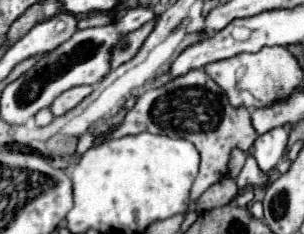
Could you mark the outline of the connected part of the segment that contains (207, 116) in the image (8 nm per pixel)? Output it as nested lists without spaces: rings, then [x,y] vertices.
[[[202,68],[190,70],[188,74],[174,78],[172,82],[144,92],[132,110],[128,110],[122,124],[112,130],[108,138],[122,138],[128,134],[162,134],[168,138],[184,138],[190,140],[200,152],[200,172],[192,184],[190,200],[198,200],[202,192],[206,192],[212,184],[228,174],[228,158],[232,148],[240,148],[244,152],[256,140],[256,132],[252,128],[250,112],[246,108],[232,108],[226,100],[226,94],[218,88],[210,76]]]

